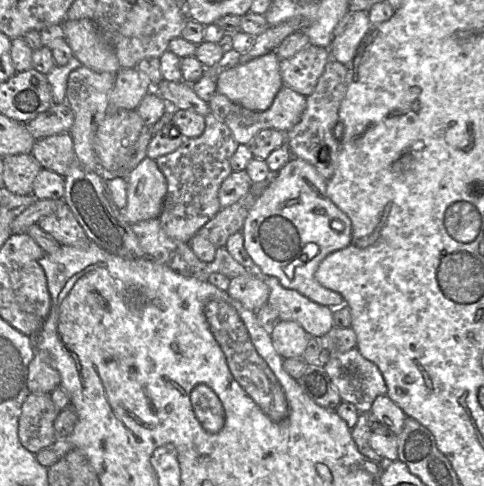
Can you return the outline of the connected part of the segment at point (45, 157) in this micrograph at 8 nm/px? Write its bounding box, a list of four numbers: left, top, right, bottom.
[31,132,75,177]

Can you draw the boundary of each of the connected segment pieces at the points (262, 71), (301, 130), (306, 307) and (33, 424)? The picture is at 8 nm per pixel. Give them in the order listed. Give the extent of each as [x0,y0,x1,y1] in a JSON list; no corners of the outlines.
[[215,51,283,111],[286,58,347,180],[263,276,333,338],[18,394,59,454]]

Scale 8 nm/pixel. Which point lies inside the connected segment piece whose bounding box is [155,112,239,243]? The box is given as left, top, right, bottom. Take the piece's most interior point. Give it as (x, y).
(194, 172)

